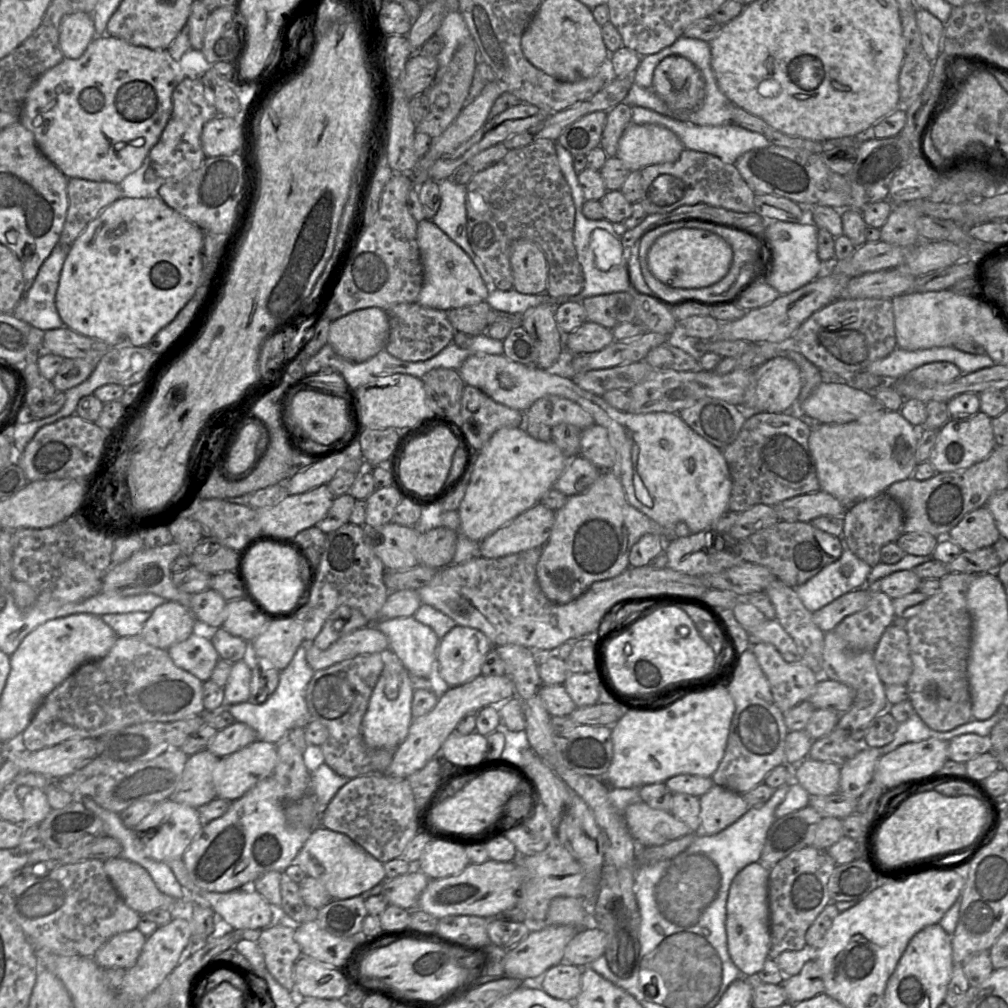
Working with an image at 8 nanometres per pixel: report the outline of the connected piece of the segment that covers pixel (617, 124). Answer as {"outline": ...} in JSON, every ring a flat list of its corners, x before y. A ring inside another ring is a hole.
{"outline":[[619,103,607,112,600,145,608,157,617,155,619,140,631,120,632,106,626,103]]}

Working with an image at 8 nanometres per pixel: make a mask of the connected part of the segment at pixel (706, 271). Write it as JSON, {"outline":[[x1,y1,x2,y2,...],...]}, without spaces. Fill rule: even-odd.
{"outline":[[696,228,669,231,653,243,647,255,650,272,672,288,704,288,720,281,728,273,733,261,732,247,721,236]]}

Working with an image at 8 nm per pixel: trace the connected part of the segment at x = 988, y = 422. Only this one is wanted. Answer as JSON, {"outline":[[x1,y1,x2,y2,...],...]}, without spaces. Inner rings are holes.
{"outline":[[979,411,972,418,950,418,939,430,939,435,928,461,936,472,951,472,965,469,986,459,996,447,992,418]]}

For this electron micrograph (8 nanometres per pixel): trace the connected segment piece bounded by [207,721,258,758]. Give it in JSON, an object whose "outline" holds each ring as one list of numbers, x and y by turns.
{"outline":[[242,722,219,730,211,740,207,750,219,758,231,755,258,740,256,731]]}

